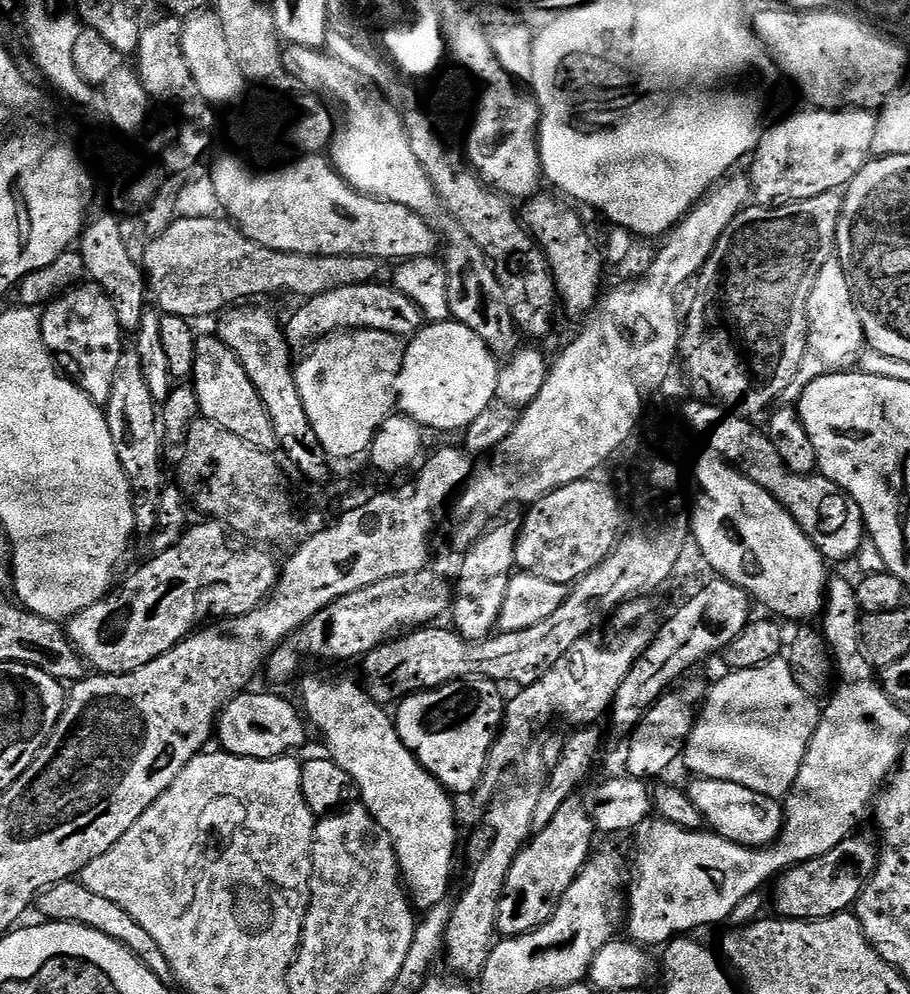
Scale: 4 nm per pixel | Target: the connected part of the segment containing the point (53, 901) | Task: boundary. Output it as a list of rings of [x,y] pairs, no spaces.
[[[79,879],[66,880],[45,889],[37,896],[34,906],[44,915],[41,917],[49,921],[66,924],[78,923],[87,928],[105,932],[106,935],[119,941],[120,944],[125,944],[136,953],[154,975],[161,978],[172,976],[172,967],[168,965],[158,942],[154,942],[154,938],[150,938],[148,931],[143,926],[138,926],[136,919],[130,914],[126,914],[126,910],[122,910],[122,906],[110,902],[110,898],[102,898],[102,894],[94,894],[94,890],[87,888]]]

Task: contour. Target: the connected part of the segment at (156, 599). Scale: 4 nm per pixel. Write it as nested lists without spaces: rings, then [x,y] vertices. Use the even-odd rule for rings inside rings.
[[[222,520],[201,521],[176,543],[167,545],[165,552],[146,561],[121,584],[119,581],[107,596],[67,621],[69,640],[97,673],[138,670],[192,635],[207,616],[241,616],[271,596],[282,569],[275,551],[256,542],[240,545]]]

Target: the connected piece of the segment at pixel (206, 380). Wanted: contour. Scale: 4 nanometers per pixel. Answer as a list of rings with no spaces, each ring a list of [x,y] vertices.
[[[216,334],[197,335],[196,357],[190,382],[196,389],[200,416],[203,419],[218,422],[218,426],[226,426],[230,434],[238,434],[238,438],[246,438],[246,442],[259,448],[272,450],[277,447],[274,426],[258,390],[247,377],[242,362],[232,352],[230,346],[224,344]]]

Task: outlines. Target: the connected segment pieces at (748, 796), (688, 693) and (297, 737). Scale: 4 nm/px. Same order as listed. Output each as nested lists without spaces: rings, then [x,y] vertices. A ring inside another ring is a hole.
[[[696,778],[693,781],[686,788],[690,802],[698,806],[707,827],[716,835],[745,844],[747,848],[763,848],[765,844],[772,844],[779,838],[784,823],[784,810],[777,797],[758,794],[758,790],[750,790],[729,780]]]
[[[685,679],[664,693],[656,705],[637,722],[628,740],[627,775],[647,781],[648,776],[660,776],[672,763],[679,761],[684,754],[684,747],[692,733],[692,727],[698,719],[698,709],[706,699],[706,684],[700,680]]]
[[[252,691],[240,692],[229,704],[224,705],[214,729],[215,739],[220,739],[219,747],[230,754],[246,758],[286,756],[293,751],[291,748],[302,747],[308,740],[310,728],[301,709],[272,692]]]

